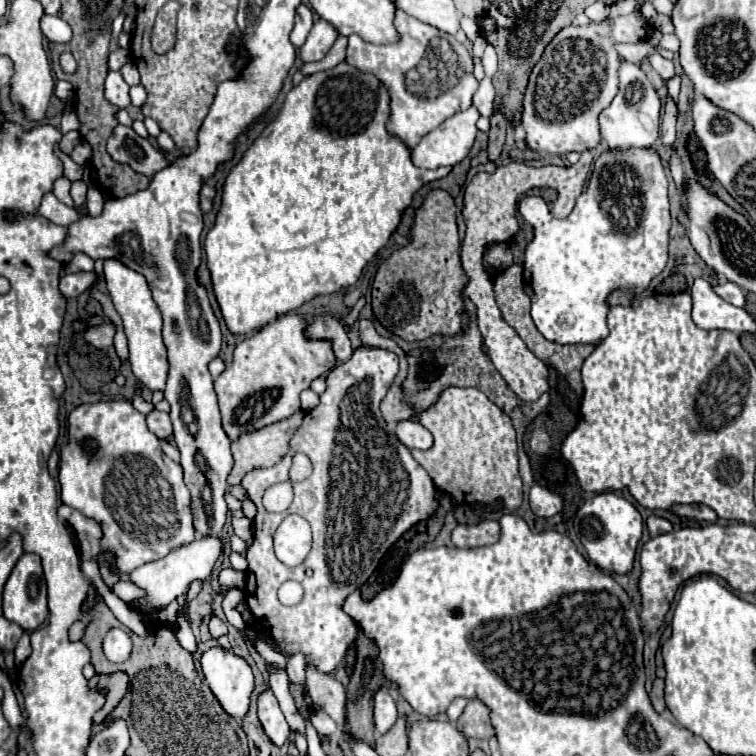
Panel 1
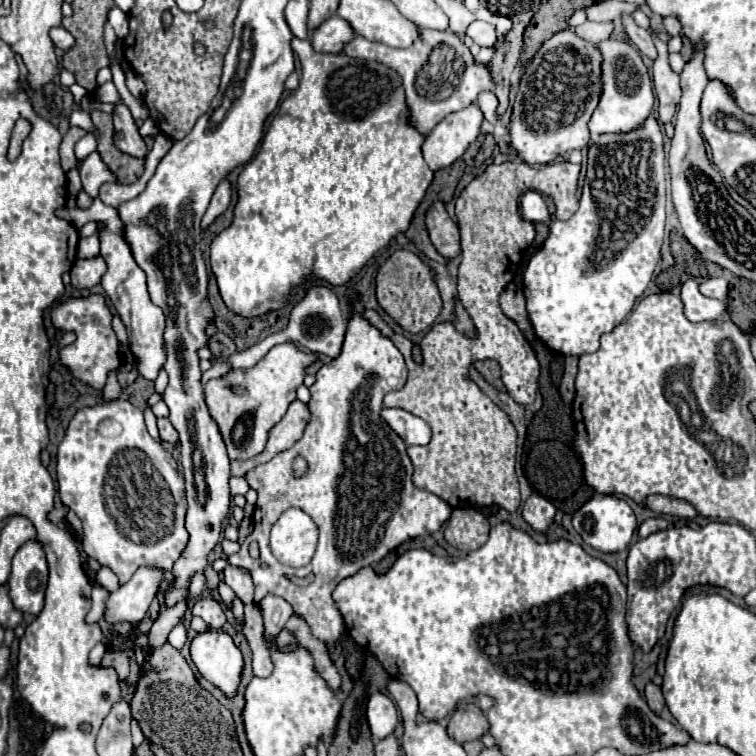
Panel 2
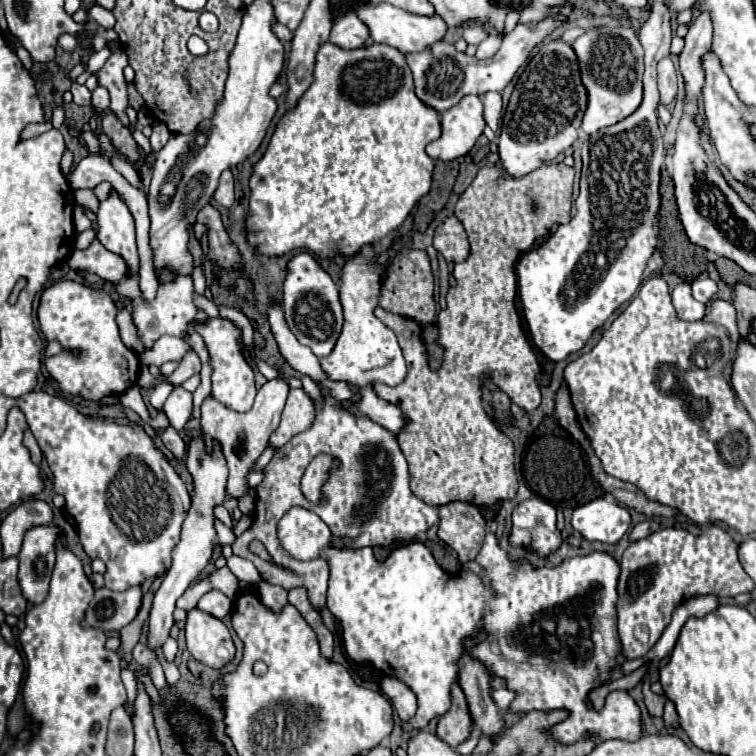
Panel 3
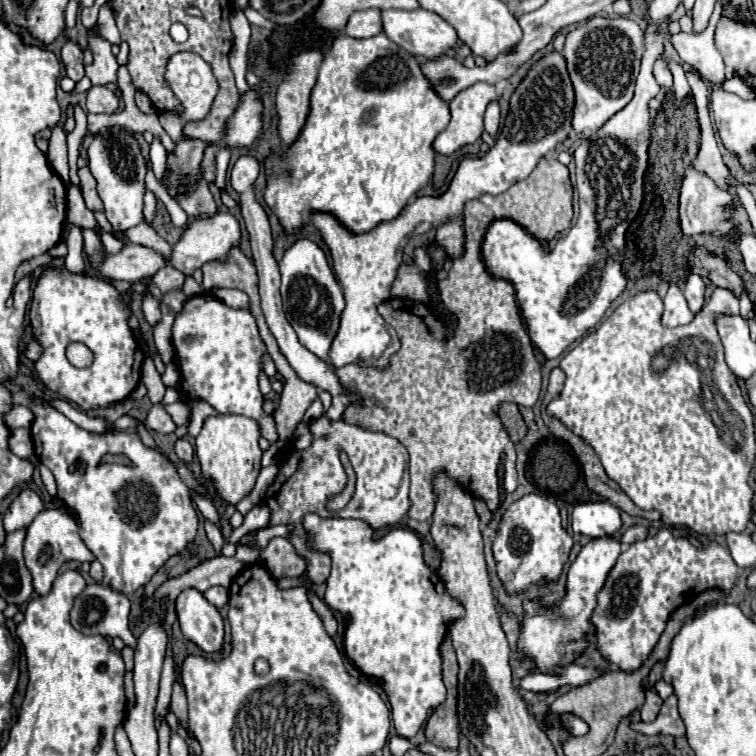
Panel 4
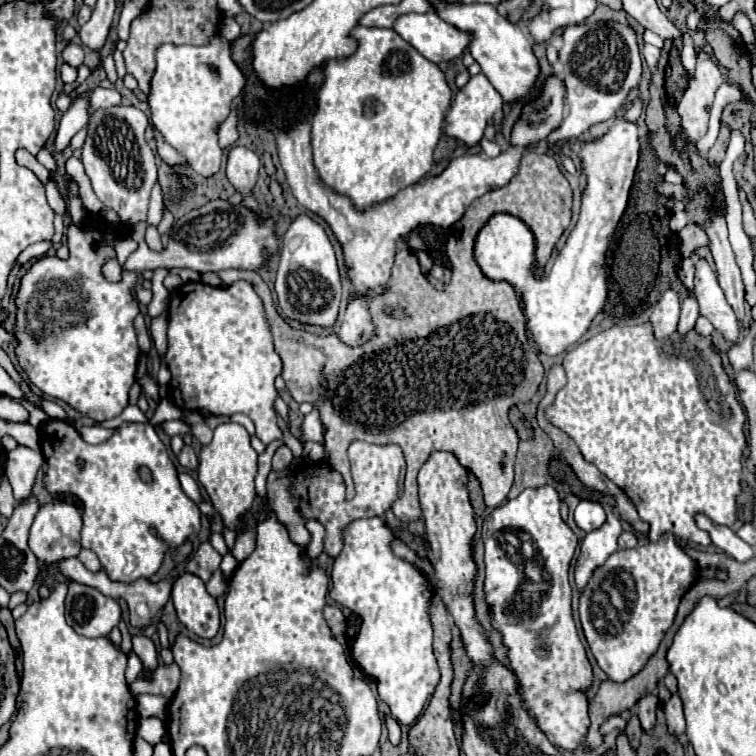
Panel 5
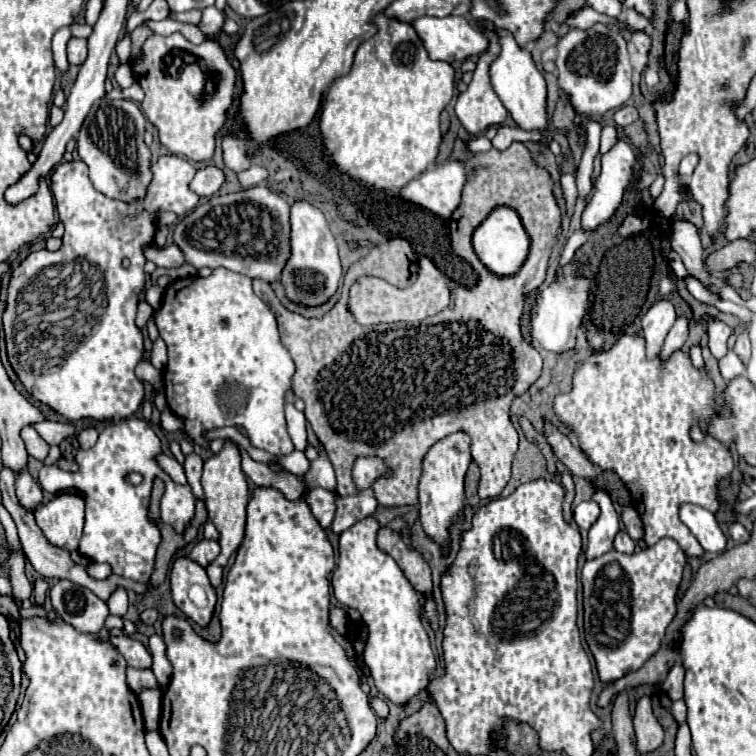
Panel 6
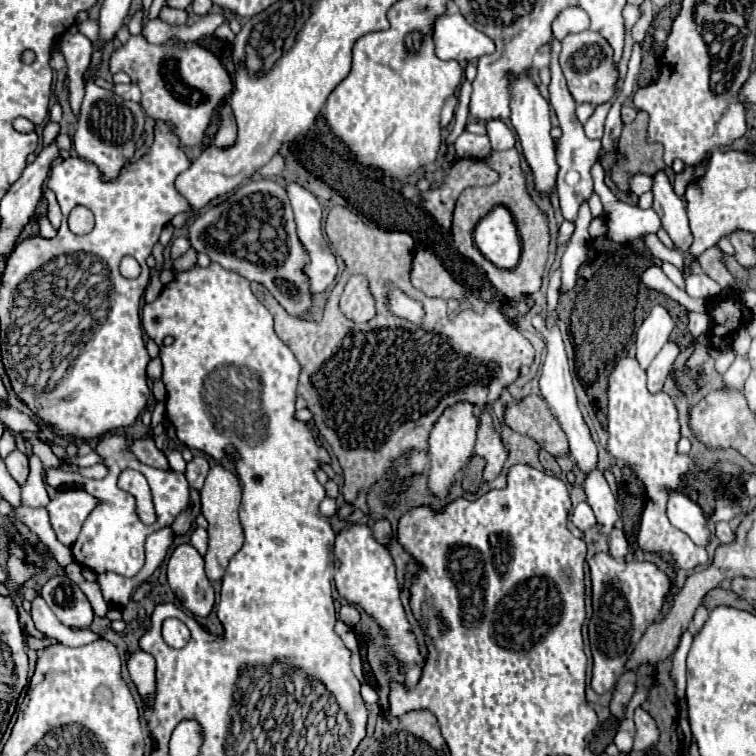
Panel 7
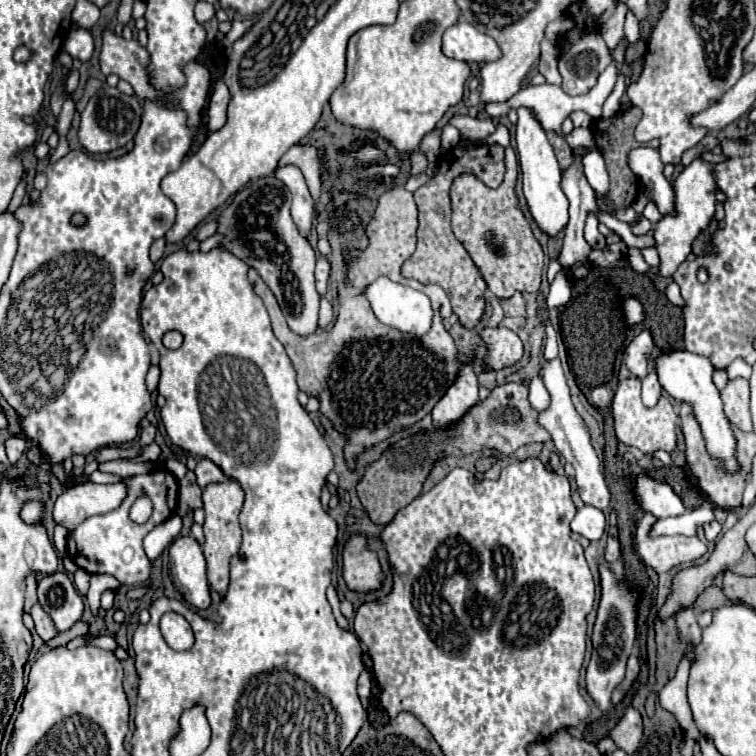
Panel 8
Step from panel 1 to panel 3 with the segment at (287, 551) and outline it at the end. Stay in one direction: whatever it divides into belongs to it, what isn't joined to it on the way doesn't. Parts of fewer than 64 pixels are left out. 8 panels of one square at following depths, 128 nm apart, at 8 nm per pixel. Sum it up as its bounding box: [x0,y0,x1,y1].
[278,506,642,744]

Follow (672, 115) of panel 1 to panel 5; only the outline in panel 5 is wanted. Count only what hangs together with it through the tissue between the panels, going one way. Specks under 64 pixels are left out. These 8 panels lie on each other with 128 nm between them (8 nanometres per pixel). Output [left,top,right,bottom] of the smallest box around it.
[640,44,660,68]

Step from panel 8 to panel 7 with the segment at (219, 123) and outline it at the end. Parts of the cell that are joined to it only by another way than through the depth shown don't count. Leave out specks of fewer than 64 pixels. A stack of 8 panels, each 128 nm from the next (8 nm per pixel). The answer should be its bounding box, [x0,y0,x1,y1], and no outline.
[214,102,236,148]

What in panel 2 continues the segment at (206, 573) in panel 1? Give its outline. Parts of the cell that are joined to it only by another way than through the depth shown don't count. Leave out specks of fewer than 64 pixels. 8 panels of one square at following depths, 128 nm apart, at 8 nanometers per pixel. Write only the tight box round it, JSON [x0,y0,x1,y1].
[104,568,164,624]

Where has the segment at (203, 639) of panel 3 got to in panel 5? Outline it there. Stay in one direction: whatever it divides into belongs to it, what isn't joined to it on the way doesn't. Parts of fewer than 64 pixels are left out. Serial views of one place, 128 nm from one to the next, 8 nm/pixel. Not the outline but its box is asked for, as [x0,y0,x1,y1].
[172,574,220,638]

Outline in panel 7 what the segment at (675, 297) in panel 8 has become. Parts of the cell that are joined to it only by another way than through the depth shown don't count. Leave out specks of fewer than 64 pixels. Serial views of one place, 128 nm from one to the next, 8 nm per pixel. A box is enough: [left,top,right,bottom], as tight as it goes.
[684,274,724,338]

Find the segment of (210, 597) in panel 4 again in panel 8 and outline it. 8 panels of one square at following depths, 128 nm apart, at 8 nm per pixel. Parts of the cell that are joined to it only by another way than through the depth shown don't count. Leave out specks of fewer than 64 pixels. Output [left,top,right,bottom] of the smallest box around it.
[204,480,244,598]

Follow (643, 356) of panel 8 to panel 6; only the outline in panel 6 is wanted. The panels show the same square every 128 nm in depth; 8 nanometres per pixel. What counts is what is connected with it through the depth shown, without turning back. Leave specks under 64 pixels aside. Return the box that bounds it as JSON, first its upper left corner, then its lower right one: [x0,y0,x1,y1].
[642,300,676,360]

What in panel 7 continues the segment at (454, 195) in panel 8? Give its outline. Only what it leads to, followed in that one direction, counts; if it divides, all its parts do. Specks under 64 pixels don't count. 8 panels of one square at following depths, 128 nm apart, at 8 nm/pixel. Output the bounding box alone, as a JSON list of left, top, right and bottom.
[452,160,550,298]

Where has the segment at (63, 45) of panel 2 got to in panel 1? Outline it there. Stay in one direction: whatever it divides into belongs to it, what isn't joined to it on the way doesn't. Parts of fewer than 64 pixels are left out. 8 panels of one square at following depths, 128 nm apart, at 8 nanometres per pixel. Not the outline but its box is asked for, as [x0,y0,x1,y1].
[42,16,72,44]

